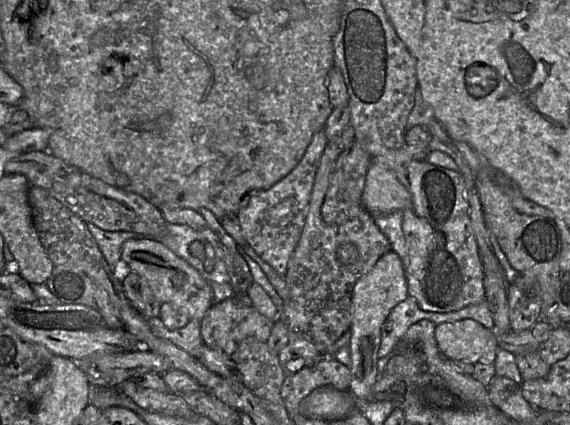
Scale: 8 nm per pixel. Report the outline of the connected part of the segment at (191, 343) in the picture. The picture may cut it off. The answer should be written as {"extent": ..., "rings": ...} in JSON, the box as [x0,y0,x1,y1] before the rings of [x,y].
{"extent":[146,317,204,358],"rings":[[[159,317],[146,319],[151,331],[182,349],[194,358],[200,357],[204,345],[200,333],[200,321],[191,319],[184,327],[170,330],[162,323]]]}

